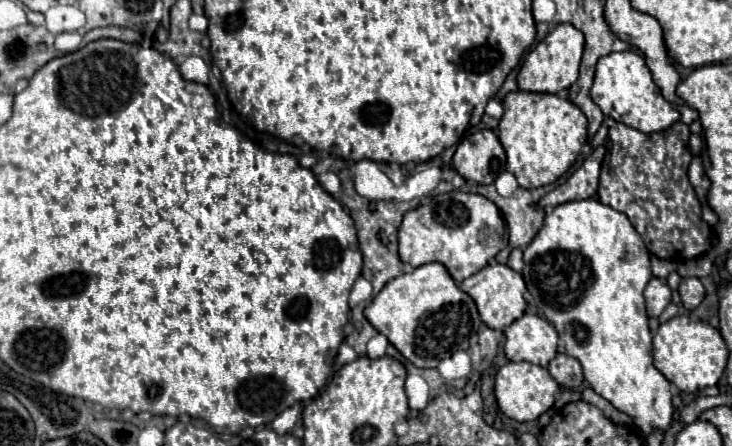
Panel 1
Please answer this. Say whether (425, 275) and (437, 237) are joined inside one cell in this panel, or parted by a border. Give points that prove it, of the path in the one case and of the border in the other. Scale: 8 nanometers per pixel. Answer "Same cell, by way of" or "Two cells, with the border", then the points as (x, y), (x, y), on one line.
Two cells, with the border (415, 269), (430, 262), (440, 262), (440, 264), (446, 267), (454, 282), (459, 285)

